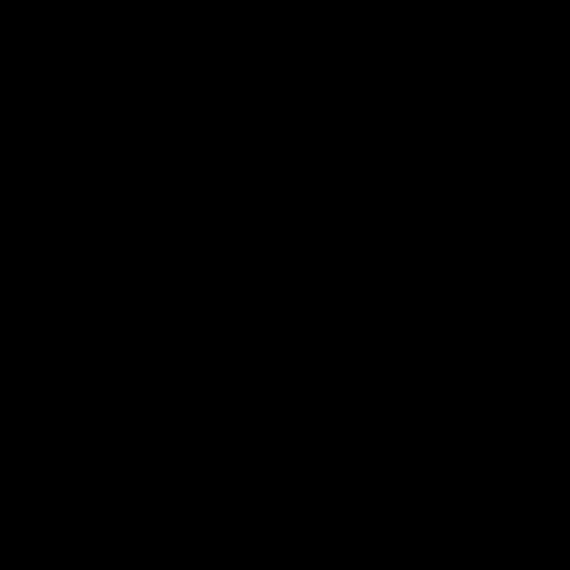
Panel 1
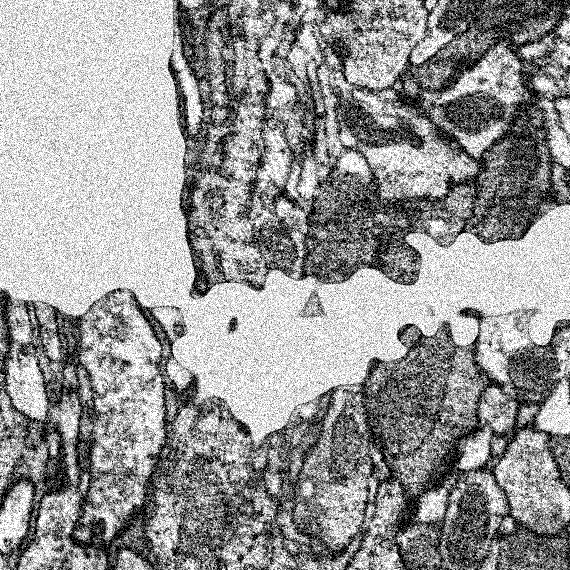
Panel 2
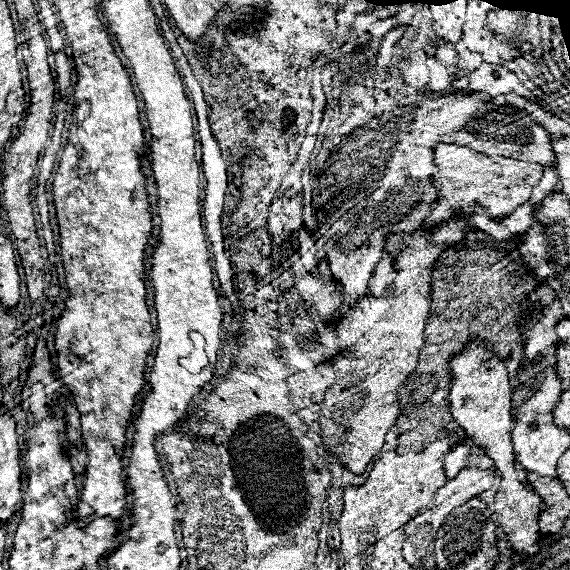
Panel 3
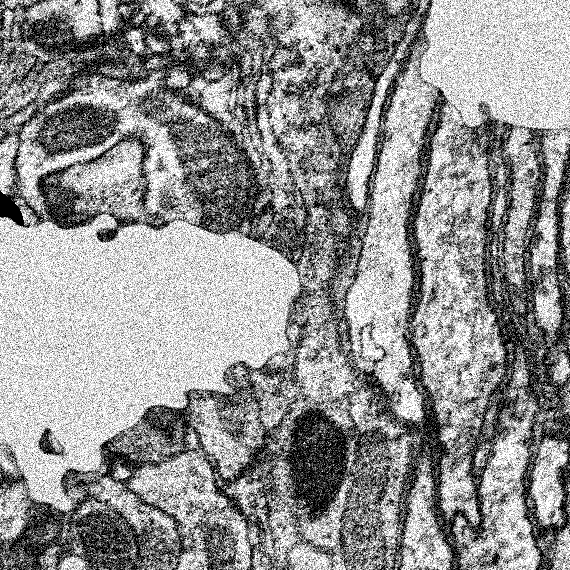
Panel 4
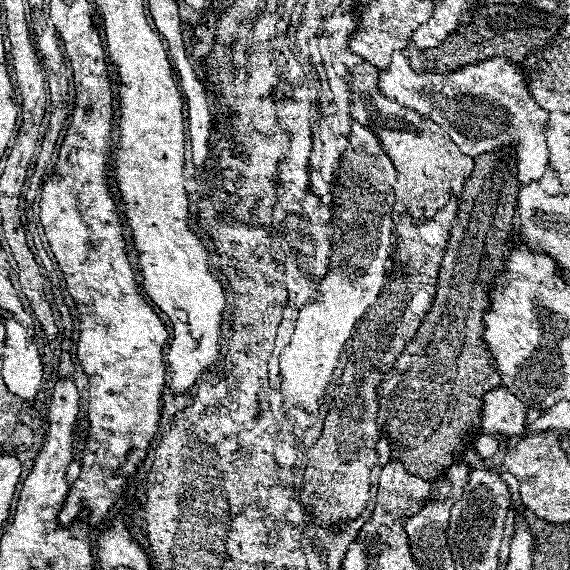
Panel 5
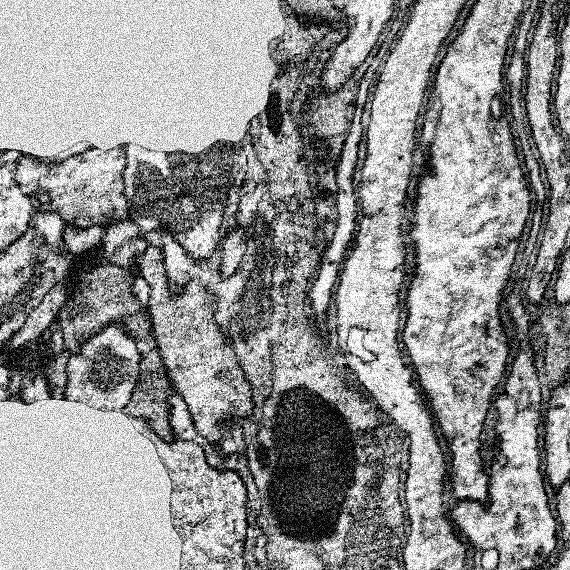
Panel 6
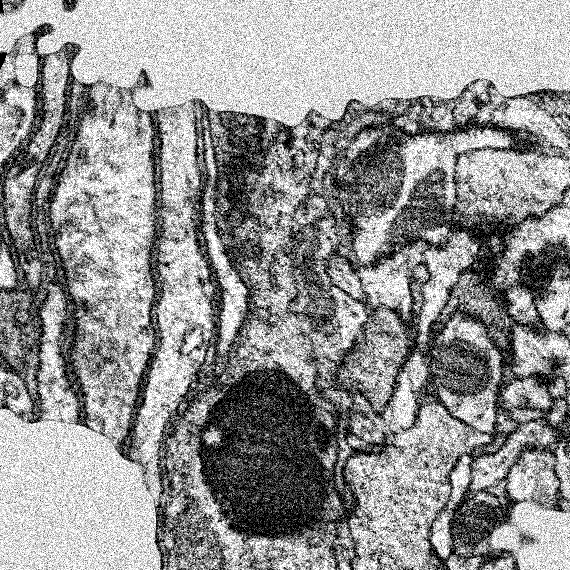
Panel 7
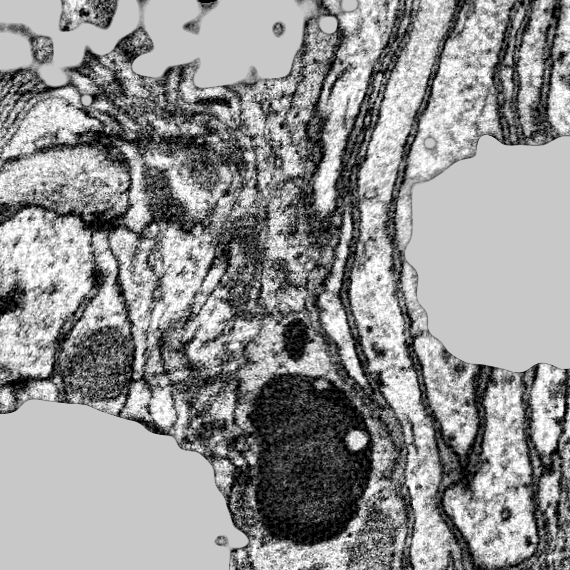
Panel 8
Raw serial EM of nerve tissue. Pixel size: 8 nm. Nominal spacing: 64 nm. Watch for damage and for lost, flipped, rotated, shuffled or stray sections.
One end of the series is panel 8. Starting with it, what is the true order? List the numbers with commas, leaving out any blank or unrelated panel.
8, 7, 6, 3, 4, 5, 2

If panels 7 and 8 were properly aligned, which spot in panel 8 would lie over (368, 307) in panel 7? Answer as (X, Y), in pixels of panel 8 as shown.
(196, 303)

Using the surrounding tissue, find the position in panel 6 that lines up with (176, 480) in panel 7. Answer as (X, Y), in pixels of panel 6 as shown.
(387, 479)

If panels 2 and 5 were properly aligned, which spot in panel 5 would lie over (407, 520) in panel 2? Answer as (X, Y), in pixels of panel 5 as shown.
(412, 511)

